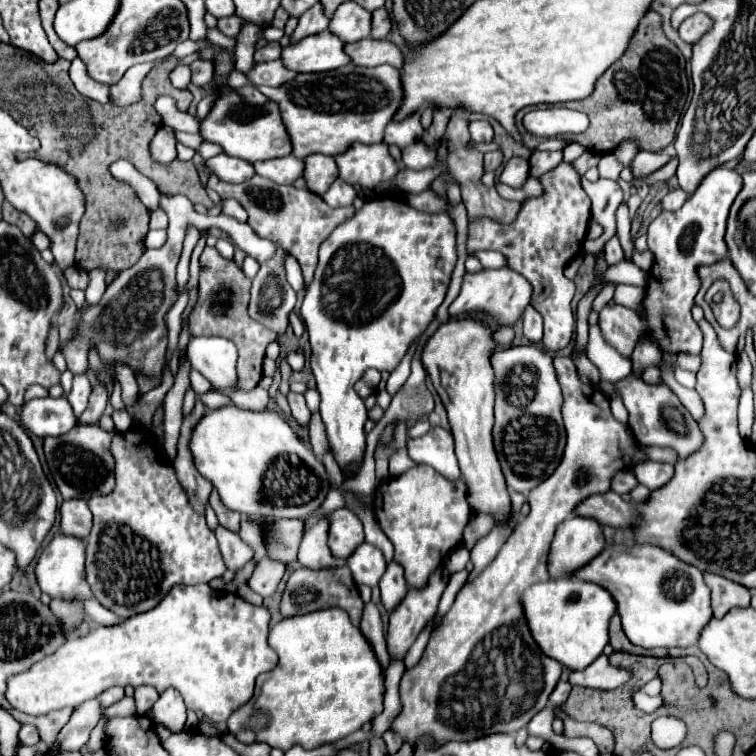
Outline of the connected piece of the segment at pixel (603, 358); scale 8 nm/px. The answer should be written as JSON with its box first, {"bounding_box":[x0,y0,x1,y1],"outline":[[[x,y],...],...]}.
{"bounding_box":[586,326,630,382],"outline":[[[590,326],[586,356],[598,368],[602,382],[618,382],[630,374],[630,358],[616,354],[616,350],[612,350],[612,346],[602,340],[598,326]]]}

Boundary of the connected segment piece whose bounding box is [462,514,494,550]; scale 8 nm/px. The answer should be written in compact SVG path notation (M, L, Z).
M476 514L472 520L468 520L468 524L464 526L464 534L462 534L462 545L471 550L474 543L482 538L484 534L488 534L494 528L494 522L488 516Z

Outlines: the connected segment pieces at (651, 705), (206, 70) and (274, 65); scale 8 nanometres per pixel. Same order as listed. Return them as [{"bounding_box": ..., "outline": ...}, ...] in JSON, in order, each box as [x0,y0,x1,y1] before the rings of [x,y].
[{"bounding_box":[632,690,662,712],"outline":[[[636,690],[636,692],[632,692],[632,704],[642,712],[654,712],[662,706],[662,698],[660,696],[652,698],[652,696],[644,694],[642,690]]]},{"bounding_box":[190,60,214,86],"outline":[[[196,60],[190,64],[190,68],[192,68],[192,82],[196,86],[204,86],[214,78],[214,62]]]},{"bounding_box":[246,60,296,86],"outline":[[[280,60],[256,62],[256,64],[252,66],[252,70],[246,74],[246,78],[248,78],[254,86],[282,86],[284,82],[292,80],[294,76],[296,76],[296,72],[286,70]]]}]

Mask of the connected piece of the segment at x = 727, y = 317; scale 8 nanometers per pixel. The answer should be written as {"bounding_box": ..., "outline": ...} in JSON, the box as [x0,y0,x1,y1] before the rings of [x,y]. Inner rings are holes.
{"bounding_box":[706,280,740,328],"outline":[[[724,280],[714,282],[710,286],[708,294],[706,294],[706,302],[710,304],[710,308],[712,308],[712,312],[714,312],[714,316],[716,316],[716,320],[718,320],[720,326],[730,328],[730,326],[736,324],[738,314],[740,314],[740,308],[738,308],[738,302],[732,298],[732,292],[730,292],[728,282],[724,282]],[[718,292],[722,294],[722,300],[716,304],[714,302],[714,294],[718,294]]]}

